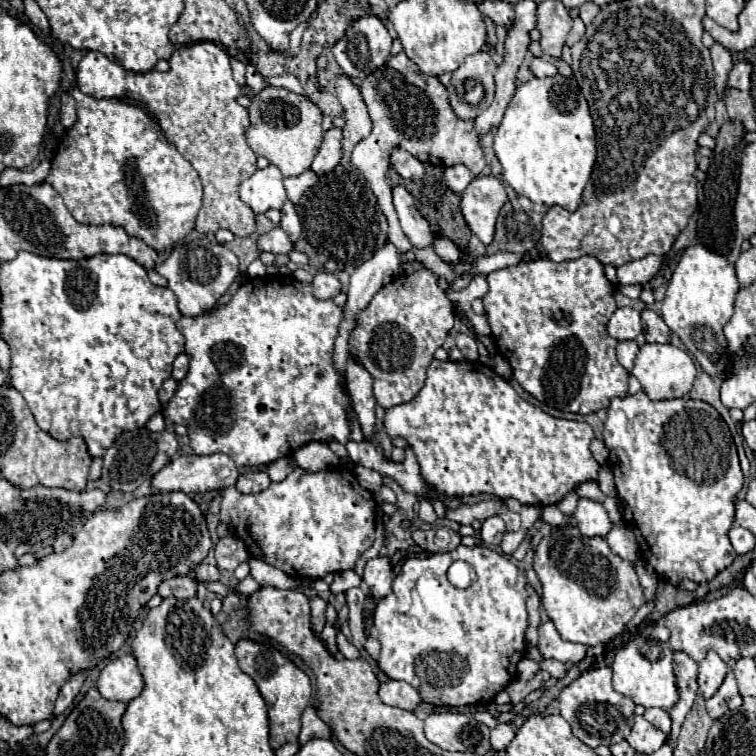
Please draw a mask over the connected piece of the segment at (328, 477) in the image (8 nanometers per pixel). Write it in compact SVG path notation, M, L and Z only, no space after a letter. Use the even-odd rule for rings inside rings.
M302 468L292 470L286 480L272 482L260 494L242 494L234 486L222 490L220 520L234 526L236 536L244 540L248 552L254 558L268 562L274 568L284 570L292 578L324 578L326 572L336 574L352 570L358 558L372 546L376 538L376 500L372 492L362 488L350 470L320 470L306 472Z

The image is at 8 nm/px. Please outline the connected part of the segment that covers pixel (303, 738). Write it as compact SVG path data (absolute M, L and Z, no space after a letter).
M312 704L302 714L300 744L306 744L310 738L330 738L330 726L318 716L318 712Z

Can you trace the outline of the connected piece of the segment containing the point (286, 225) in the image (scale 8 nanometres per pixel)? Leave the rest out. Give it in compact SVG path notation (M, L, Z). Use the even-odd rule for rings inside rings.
M286 200L284 206L282 206L282 222L280 222L280 226L290 234L290 238L298 240L298 236L302 232L302 226L300 226L300 218L296 214L296 206L290 200Z

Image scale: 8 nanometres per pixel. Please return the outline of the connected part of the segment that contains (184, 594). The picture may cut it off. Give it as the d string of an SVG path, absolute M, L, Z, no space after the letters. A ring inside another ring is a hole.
M176 576L176 578L170 578L170 580L164 580L160 586L158 586L158 594L162 598L168 598L168 596L176 596L176 598L192 598L196 594L196 582L186 578L186 576Z

